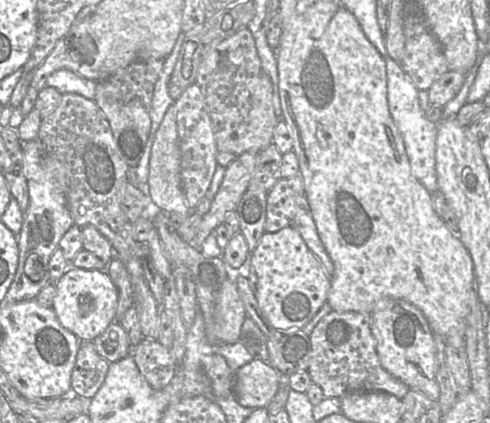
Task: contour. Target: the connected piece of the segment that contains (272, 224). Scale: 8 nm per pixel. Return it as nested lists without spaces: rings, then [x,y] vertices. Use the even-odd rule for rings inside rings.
[[[301,174],[292,178],[280,179],[268,192],[265,232],[274,233],[287,227],[299,232],[311,252],[321,262],[326,274],[332,276],[334,265],[318,235]]]

